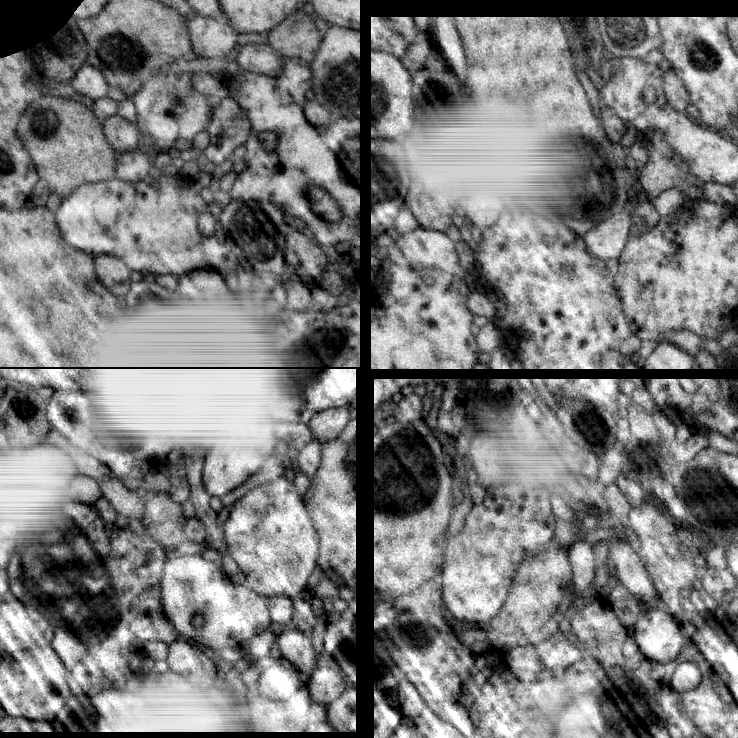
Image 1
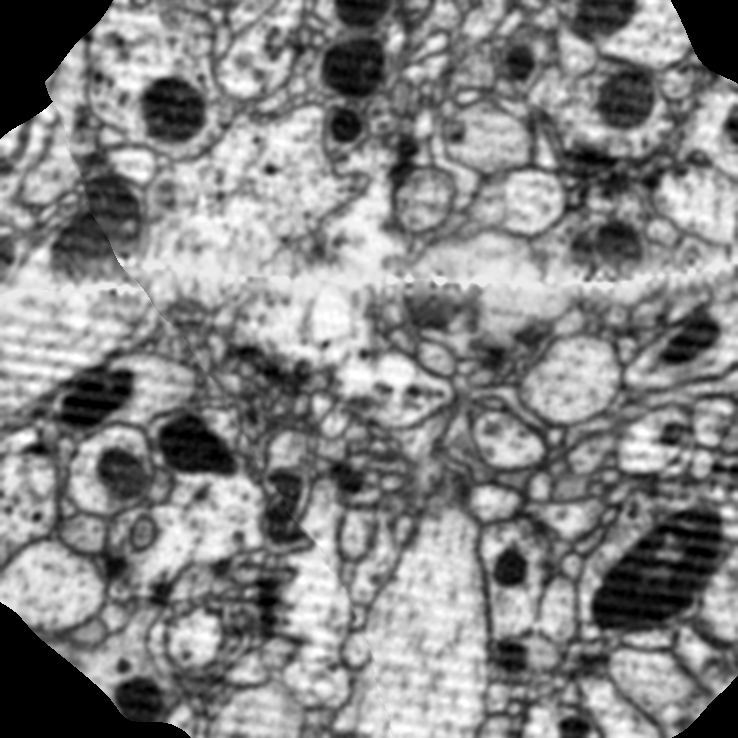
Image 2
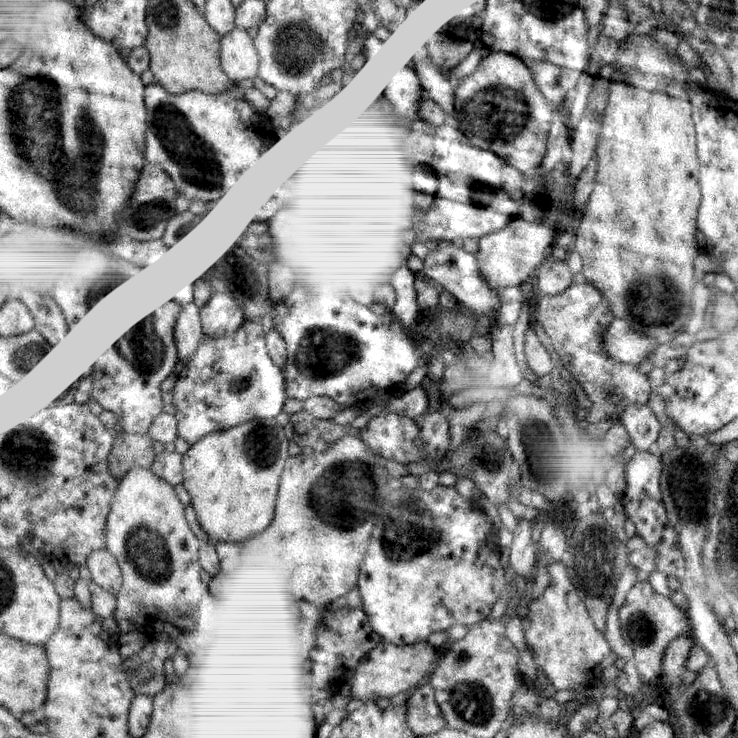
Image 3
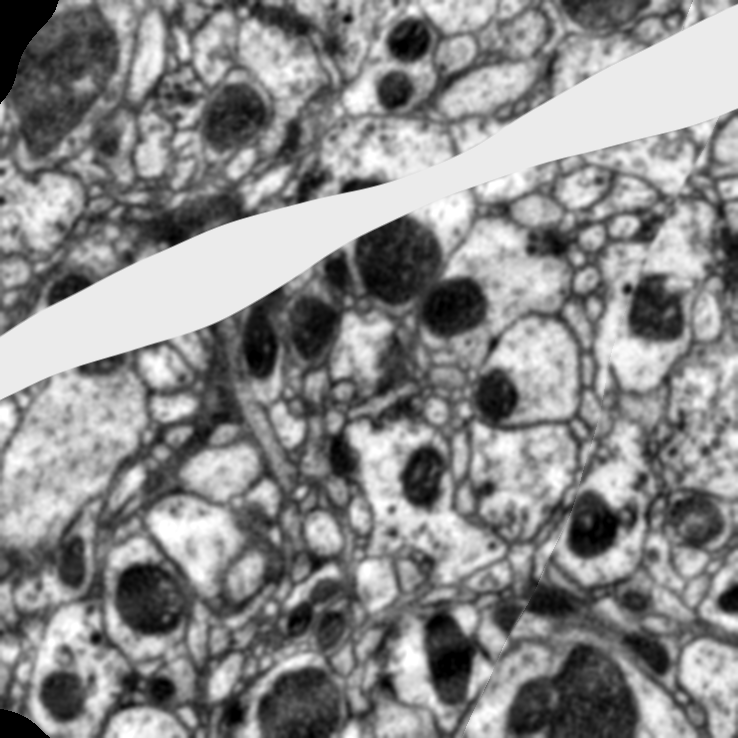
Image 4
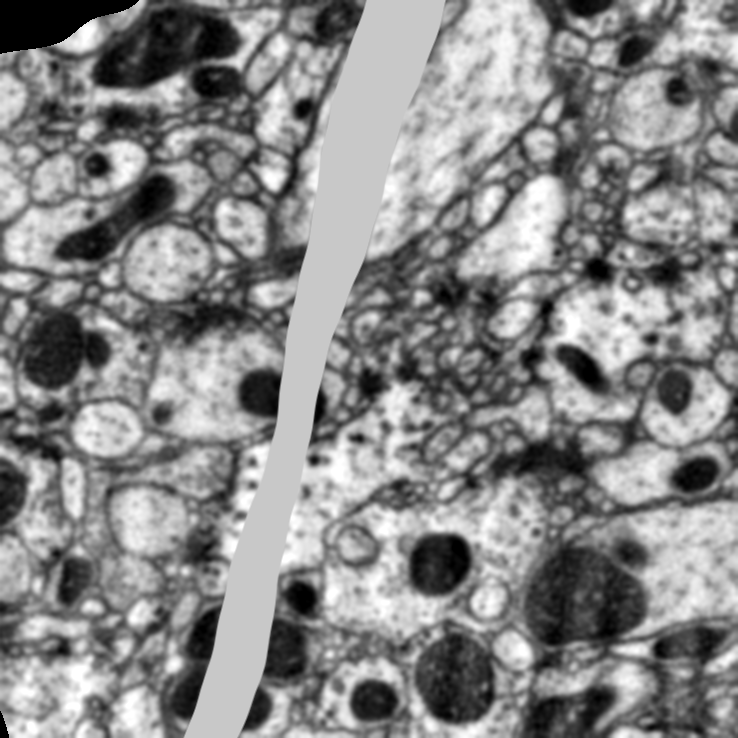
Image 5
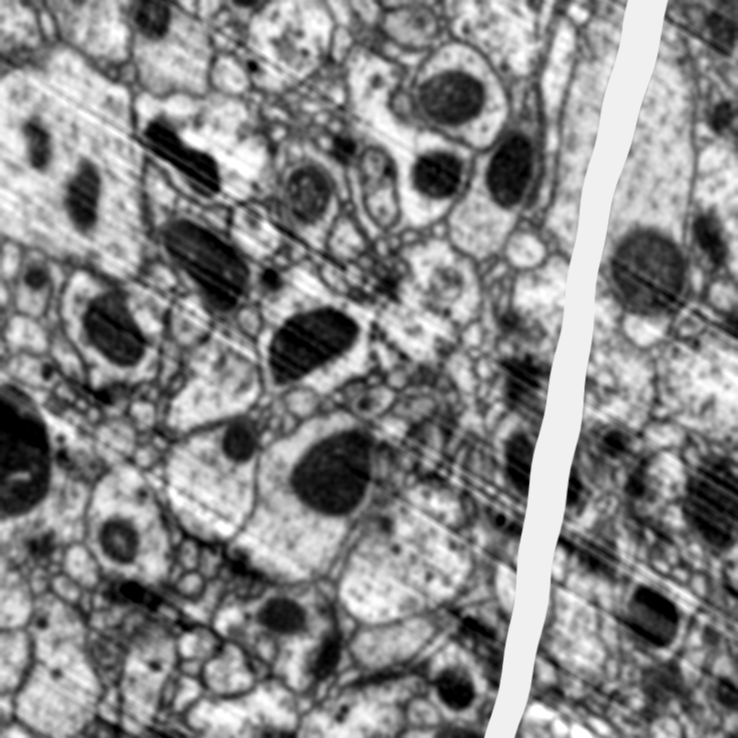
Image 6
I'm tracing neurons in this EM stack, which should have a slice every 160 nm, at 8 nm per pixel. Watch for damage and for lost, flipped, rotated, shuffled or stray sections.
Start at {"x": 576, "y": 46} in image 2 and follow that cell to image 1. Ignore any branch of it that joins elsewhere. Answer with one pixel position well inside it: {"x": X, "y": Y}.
{"x": 585, "y": 676}

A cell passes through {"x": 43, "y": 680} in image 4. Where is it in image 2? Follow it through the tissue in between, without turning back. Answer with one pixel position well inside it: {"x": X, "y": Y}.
{"x": 12, "y": 502}

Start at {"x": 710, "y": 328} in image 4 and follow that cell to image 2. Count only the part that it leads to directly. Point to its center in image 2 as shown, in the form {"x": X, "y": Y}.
{"x": 709, "y": 415}

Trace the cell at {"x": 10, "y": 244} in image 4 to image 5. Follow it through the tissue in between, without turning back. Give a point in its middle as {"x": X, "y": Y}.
{"x": 459, "y": 720}

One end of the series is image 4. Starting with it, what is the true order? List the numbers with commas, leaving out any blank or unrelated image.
4, 3, 6, 1, 2, 5

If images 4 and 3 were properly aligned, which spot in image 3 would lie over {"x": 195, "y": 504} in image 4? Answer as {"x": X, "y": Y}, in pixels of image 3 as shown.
{"x": 506, "y": 223}

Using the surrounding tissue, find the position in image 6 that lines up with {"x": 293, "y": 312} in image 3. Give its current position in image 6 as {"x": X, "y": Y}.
{"x": 266, "y": 296}

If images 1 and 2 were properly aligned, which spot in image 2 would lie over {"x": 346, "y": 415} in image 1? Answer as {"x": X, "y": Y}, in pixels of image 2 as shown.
{"x": 424, "y": 350}

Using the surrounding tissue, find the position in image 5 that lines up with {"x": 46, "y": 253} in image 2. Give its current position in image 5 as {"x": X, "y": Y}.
{"x": 629, "y": 625}

